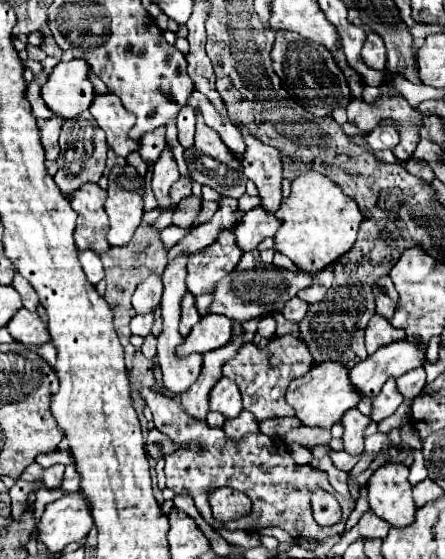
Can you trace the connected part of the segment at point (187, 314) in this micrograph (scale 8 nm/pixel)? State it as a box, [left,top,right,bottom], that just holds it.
[180,293,200,337]

